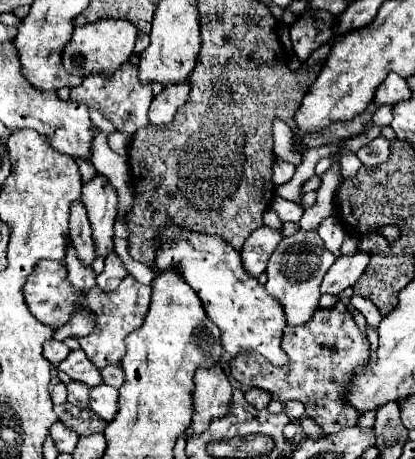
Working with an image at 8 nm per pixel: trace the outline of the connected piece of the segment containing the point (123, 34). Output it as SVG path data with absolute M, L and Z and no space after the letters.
M101 19L95 23L87 23L83 27L75 27L73 37L69 39L63 51L65 71L79 77L85 77L89 73L99 73L99 71L111 75L123 63L129 61L129 55L133 53L135 47L135 39L137 39L137 29L127 19Z

